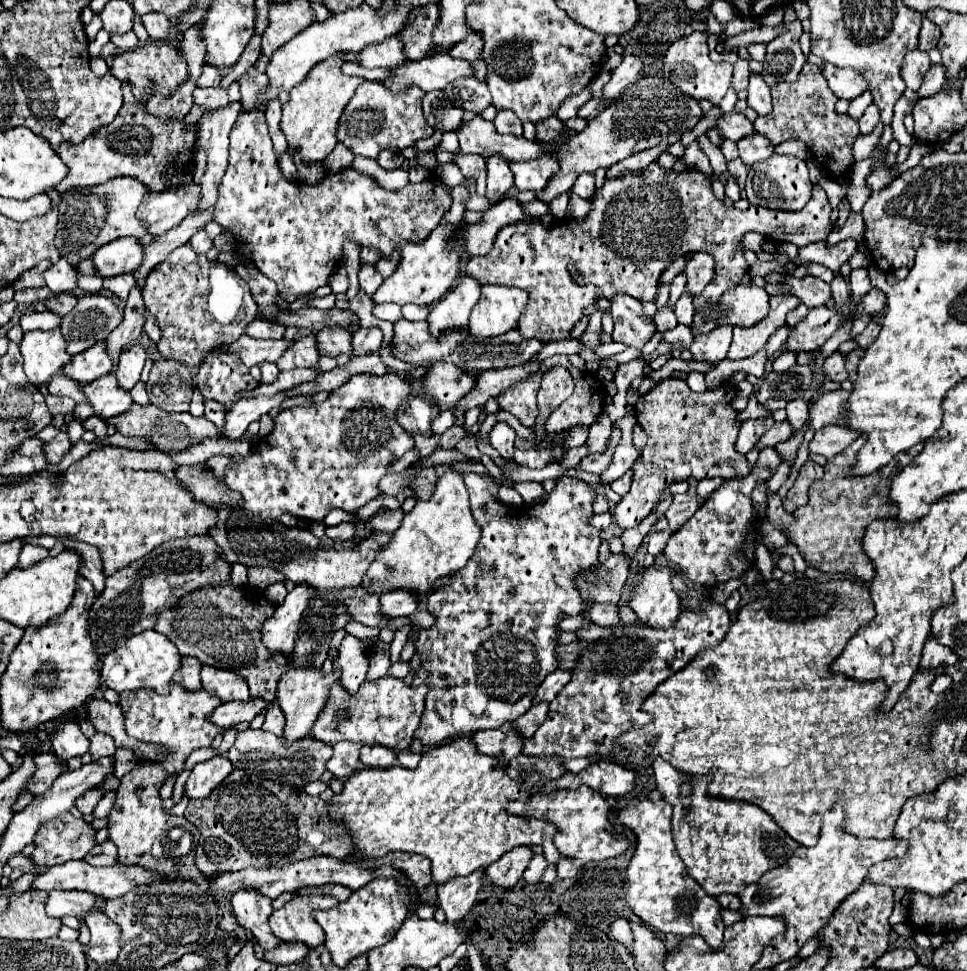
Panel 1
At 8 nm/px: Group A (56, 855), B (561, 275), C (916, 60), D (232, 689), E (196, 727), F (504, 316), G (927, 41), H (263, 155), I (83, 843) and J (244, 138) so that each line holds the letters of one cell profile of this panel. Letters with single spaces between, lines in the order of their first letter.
A I
B
C
D
E
F
G
H J

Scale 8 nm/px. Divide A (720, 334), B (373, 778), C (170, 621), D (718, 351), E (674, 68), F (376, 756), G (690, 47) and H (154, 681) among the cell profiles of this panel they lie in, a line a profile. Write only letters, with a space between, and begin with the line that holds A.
A D
B
C
E G
F
H

